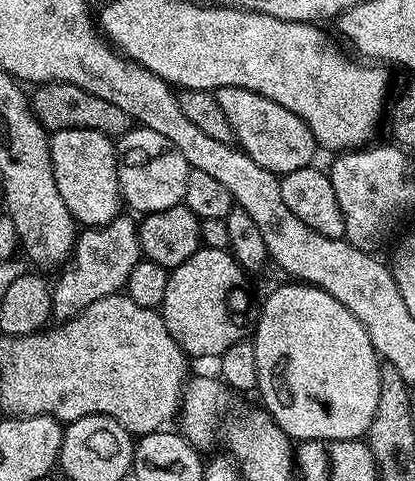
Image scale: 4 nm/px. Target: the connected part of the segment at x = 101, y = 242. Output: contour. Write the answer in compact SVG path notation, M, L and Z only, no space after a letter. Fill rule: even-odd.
M120 213L105 225L89 227L76 234L71 258L58 272L59 280L53 283L51 314L56 320L77 317L86 307L93 305L93 301L101 301L101 297L106 295L120 294L126 288L129 273L133 273L133 265L137 265L141 258L139 228L136 220L130 217L130 214Z

